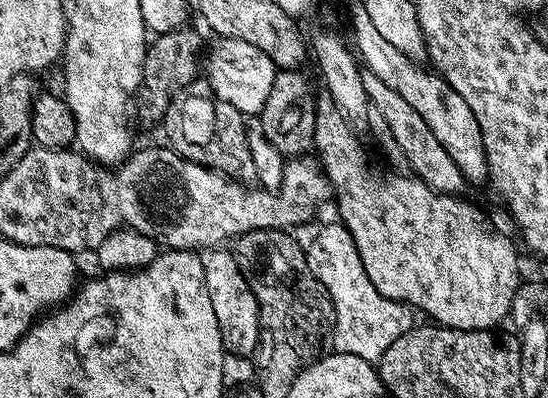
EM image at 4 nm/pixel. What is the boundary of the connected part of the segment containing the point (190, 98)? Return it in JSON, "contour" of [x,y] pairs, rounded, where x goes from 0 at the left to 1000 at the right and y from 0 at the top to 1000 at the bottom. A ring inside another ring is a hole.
{"contour":[[[359,201],[323,231],[310,271],[299,284],[296,327],[307,334],[305,364],[339,402],[359,407],[365,417],[378,417],[381,427],[392,427],[394,435],[427,457],[460,462],[469,455],[471,440],[453,359],[447,289],[436,286],[427,269],[412,261],[412,251],[400,246],[387,229],[387,214],[378,201]]]}

